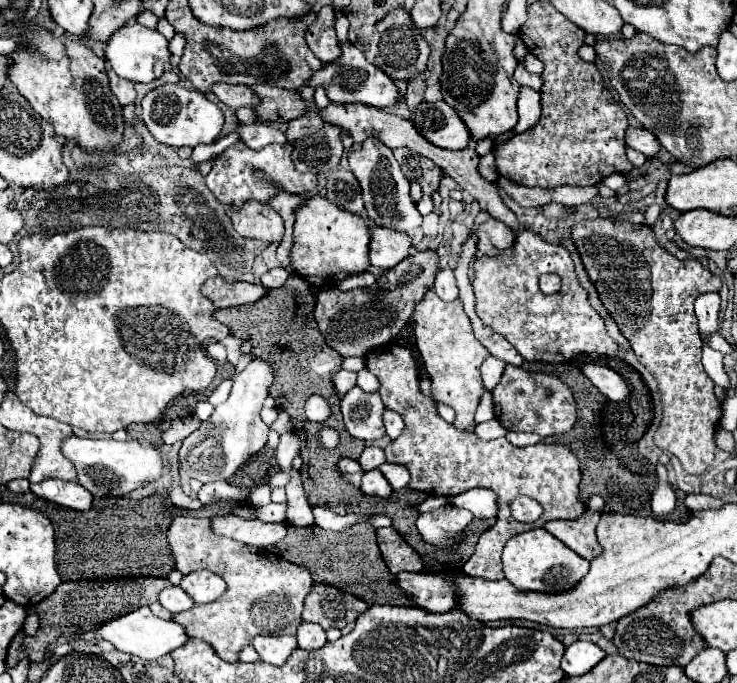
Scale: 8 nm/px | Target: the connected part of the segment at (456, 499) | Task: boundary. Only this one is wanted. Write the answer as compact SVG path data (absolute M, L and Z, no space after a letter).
M474 488L474 490L468 490L464 494L452 496L450 502L458 508L470 510L476 518L494 518L498 512L496 494L492 490L486 490L486 488Z

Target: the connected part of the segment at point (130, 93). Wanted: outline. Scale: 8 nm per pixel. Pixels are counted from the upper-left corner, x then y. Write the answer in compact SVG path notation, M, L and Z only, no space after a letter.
M106 66L106 72L108 72L108 78L110 78L110 90L116 94L118 102L120 102L122 106L132 104L134 98L136 98L134 84L132 84L130 80L124 80L124 78L120 78L118 74L114 74L114 70L110 70L110 66Z

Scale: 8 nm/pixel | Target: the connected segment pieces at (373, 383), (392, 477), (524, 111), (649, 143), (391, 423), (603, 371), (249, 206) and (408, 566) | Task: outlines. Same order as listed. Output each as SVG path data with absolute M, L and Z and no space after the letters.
M364 368L364 370L358 372L358 380L356 380L356 384L358 384L362 390L366 390L366 392L376 392L376 390L380 388L378 378L376 378L368 368Z
M382 464L380 468L378 468L384 476L386 476L386 480L390 482L390 486L392 486L392 490L400 490L400 488L406 488L406 484L410 482L410 470L406 468L406 466L402 466L402 464Z
M522 88L520 98L518 98L518 112L520 112L520 120L518 120L516 128L512 132L506 132L506 134L498 136L496 142L508 140L510 136L514 136L518 132L524 132L538 122L538 118L540 118L540 94L532 88Z
M630 126L626 130L626 144L630 148L642 152L646 158L654 158L660 148L660 144L652 132L648 132L646 128L634 128L634 126Z
M384 410L384 426L386 426L386 436L390 440L396 440L398 434L402 434L402 428L404 428L404 422L402 418L392 412L392 410Z
M582 364L580 366L580 372L608 398L608 400L614 400L614 402L620 402L624 398L628 398L630 394L630 388L626 384L626 380L616 374L614 370L606 368L606 366L600 366L600 364Z
M256 200L244 202L240 208L230 208L228 216L234 224L234 230L244 238L256 238L264 242L280 242L284 234L284 222L270 208Z
M378 528L378 546L382 558L392 574L398 572L422 572L424 564L414 550L402 540L394 528Z

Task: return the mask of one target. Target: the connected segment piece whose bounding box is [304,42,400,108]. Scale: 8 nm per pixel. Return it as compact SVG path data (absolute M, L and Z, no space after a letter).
M342 42L340 48L342 48L340 58L336 58L334 62L322 64L322 68L318 72L314 72L314 76L310 80L306 80L304 86L310 86L314 90L322 86L326 90L328 100L334 102L334 104L360 102L360 104L368 104L368 106L374 106L374 108L386 108L386 106L398 102L398 98L400 98L398 88L380 68L370 64L354 44Z

